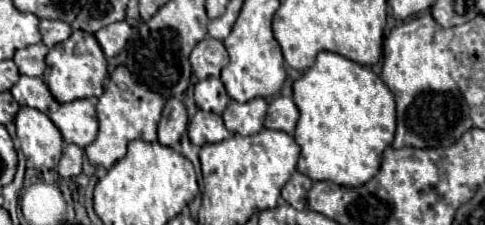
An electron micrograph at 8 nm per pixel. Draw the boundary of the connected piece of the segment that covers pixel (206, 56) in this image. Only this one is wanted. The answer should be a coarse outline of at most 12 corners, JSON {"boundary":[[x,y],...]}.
{"boundary":[[205,37],[191,51],[197,79],[229,63],[223,41]]}

